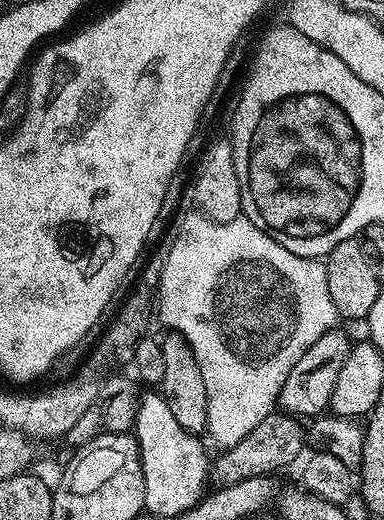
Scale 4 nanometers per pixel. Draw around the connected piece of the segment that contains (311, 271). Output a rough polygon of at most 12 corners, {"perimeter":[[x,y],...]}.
{"perimeter":[[178,219],[157,287],[219,448],[340,321],[326,265]]}

